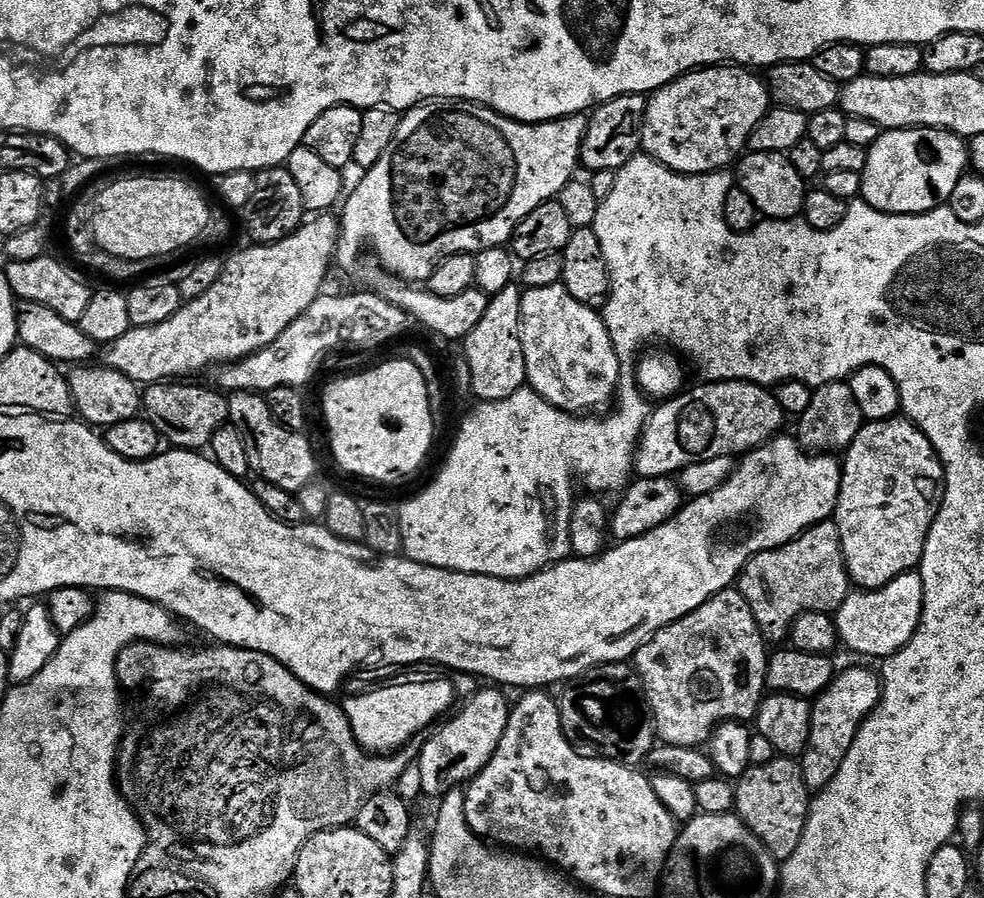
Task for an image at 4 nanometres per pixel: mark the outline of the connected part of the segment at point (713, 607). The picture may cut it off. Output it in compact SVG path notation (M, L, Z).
M725 590L712 596L698 610L667 624L636 651L634 667L644 683L644 695L656 719L656 735L665 744L700 748L707 745L712 733L729 722L752 722L766 695L769 649L756 625L754 614L739 590Z

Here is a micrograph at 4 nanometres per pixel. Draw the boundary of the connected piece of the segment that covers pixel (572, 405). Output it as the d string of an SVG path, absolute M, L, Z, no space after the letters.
M563 283L541 288L529 288L522 295L522 318L520 319L522 350L526 354L527 383L546 402L564 412L588 414L592 408L611 405L620 387L622 365L614 350L603 315L593 305L578 302L567 292Z

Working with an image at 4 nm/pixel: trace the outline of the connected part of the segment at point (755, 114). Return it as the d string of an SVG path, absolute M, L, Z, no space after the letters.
M713 66L687 72L674 82L651 93L646 100L644 125L640 131L643 151L663 164L669 173L681 172L681 177L707 176L735 165L748 148L748 140L770 111L770 88L755 71L744 66Z

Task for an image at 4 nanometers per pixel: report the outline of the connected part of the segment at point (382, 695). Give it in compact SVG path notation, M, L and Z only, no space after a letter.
M448 680L404 684L401 688L376 688L365 696L348 696L342 700L343 710L348 715L356 739L361 742L372 740L371 751L376 754L392 754L388 752L402 747L411 736L418 735L427 724L435 725L441 719L439 716L451 704L452 684Z

